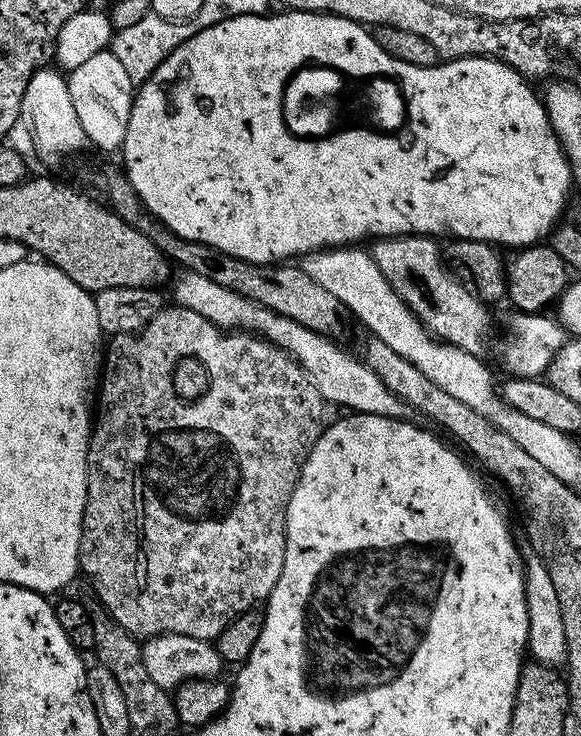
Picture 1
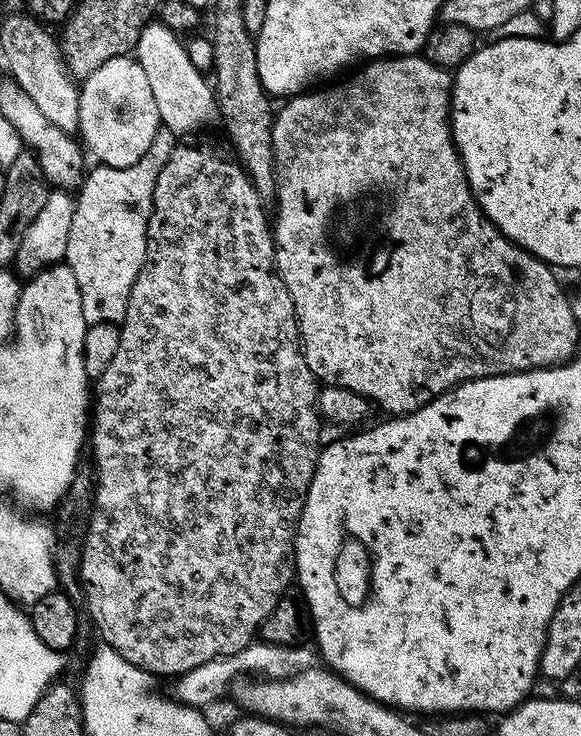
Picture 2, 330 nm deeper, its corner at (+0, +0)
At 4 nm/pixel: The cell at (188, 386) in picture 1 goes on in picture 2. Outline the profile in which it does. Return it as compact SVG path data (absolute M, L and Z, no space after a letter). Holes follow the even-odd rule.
M184 142L184 143L181 143L181 144L184 144L184 145L182 145L182 146L181 146L181 148L180 148L180 145L179 145L179 146L176 146L176 147L173 147L173 149L172 149L172 153L171 153L171 154L170 154L170 158L169 158L169 159L168 159L168 161L167 161L167 162L166 162L166 166L162 166L162 170L161 170L161 171L160 171L160 173L159 173L159 174L158 174L158 182L154 182L154 194L153 194L153 195L152 195L152 213L151 213L151 214L150 214L150 218L149 218L149 219L148 219L148 245L147 245L147 246L146 246L146 254L147 254L147 255L148 255L148 257L146 257L146 259L144 259L144 265L143 265L143 266L142 266L142 270L141 270L141 271L140 271L140 273L139 273L139 274L138 274L138 278L137 278L137 279L136 279L136 281L135 281L135 282L134 282L134 286L133 286L133 287L132 287L132 289L131 289L131 290L130 290L130 298L129 298L129 299L128 299L128 305L127 305L127 306L126 306L126 314L125 314L125 315L124 315L124 318L123 318L123 321L122 321L122 323L121 323L121 324L120 324L120 325L119 325L119 329L120 329L120 341L119 341L119 342L118 342L118 350L117 350L117 352L115 352L115 354L114 354L114 358L113 358L113 359L112 359L112 361L110 361L110 367L109 367L109 368L108 368L108 369L106 369L106 370L105 370L105 371L104 371L104 373L102 373L102 375L101 375L101 376L100 376L100 377L98 377L98 378L97 378L97 379L96 379L96 381L94 381L94 399L93 399L93 400L92 400L92 401L91 401L91 404L90 404L90 452L91 452L91 448L92 448L92 460L93 460L93 462L94 462L94 463L96 463L96 468L95 468L95 467L94 467L94 491L93 491L93 493L92 493L92 514L91 514L91 516L89 516L89 518L88 518L88 532L87 532L87 534L85 534L85 535L84 535L84 537L82 537L82 543L81 543L81 545L80 545L80 567L79 567L79 569L78 569L78 584L79 584L79 587L80 587L80 588L81 588L81 589L82 589L82 592L83 592L83 588L84 588L84 604L85 604L85 606L86 606L86 607L88 607L88 616L89 616L89 618L90 618L90 619L92 619L92 620L93 620L93 622L94 622L94 623L96 623L96 628L97 628L97 630L98 630L98 631L100 631L100 636L101 636L101 638L102 638L102 639L104 639L104 640L101 640L101 641L103 641L103 643L104 643L104 644L105 644L105 645L107 645L107 647L110 647L110 648L112 648L112 649L113 649L113 650L115 650L115 652L116 652L116 653L117 653L117 654L119 654L119 656L121 656L121 657L122 657L122 658L126 658L126 662L130 662L130 663L131 663L131 664L133 664L133 665L134 665L134 666L138 666L138 667L139 667L139 668L140 668L140 669L142 669L142 670L143 670L143 671L144 671L144 672L147 672L147 673L149 673L149 674L151 674L151 675L152 675L152 676L153 676L153 677L156 677L156 678L159 678L159 676L172 676L172 677L171 677L171 678L179 678L179 677L182 677L182 676L185 676L185 674L187 674L187 672L189 672L189 671L190 671L190 670L194 670L194 669L195 669L195 668L197 668L197 667L198 667L198 666L202 666L202 665L203 665L203 664L205 664L205 663L206 663L206 662L210 662L210 661L211 661L211 660L217 660L217 658L219 658L219 657L220 657L220 656L233 656L233 655L234 655L234 654L238 654L238 653L239 653L239 652L241 652L241 651L242 651L242 650L243 650L243 648L244 648L244 647L245 647L245 646L246 646L246 645L247 645L247 644L251 644L251 643L253 643L253 641L255 641L255 640L256 640L256 639L257 639L257 636L258 636L258 633L259 633L259 630L260 630L260 627L261 627L261 626L262 626L262 622L263 622L263 621L264 621L264 620L265 620L265 618L266 618L266 617L267 617L267 616L268 616L268 615L269 615L269 614L270 614L270 610L274 610L274 606L278 606L278 602L279 602L279 601L280 601L280 600L282 600L282 599L285 599L285 596L286 596L286 593L287 593L287 592L288 592L288 591L289 591L289 589L291 589L291 588L292 588L292 587L293 587L293 584L294 584L294 569L295 569L295 566L296 566L296 527L297 527L297 526L298 526L298 522L299 522L299 521L300 521L300 515L301 515L301 514L302 514L302 510L303 510L303 509L304 509L304 499L305 499L305 498L306 498L306 494L307 494L307 493L308 493L308 487L309 487L309 486L310 486L310 482L311 482L311 481L312 481L312 479L313 479L313 478L314 478L314 470L315 470L315 469L316 469L316 460L317 460L317 459L318 459L318 458L319 458L319 457L320 457L320 449L321 449L321 447L322 447L322 439L321 439L321 440L320 440L320 424L321 424L321 425L322 425L322 417L321 417L321 415L320 415L320 413L319 413L319 411L318 411L318 409L317 409L317 407L316 407L316 398L317 398L317 395L318 395L318 381L317 381L317 378L316 378L316 376L315 376L315 375L314 375L314 374L313 374L313 372L312 372L312 371L311 371L311 370L310 370L310 366L306 366L306 358L305 358L305 357L304 357L304 349L303 349L303 348L301 348L301 347L300 347L300 328L299 328L299 326L297 326L297 324L296 324L296 311L295 311L295 310L294 310L294 302L293 302L293 301L292 301L292 299L291 299L291 298L290 298L290 294L289 294L289 293L288 293L288 291L287 291L287 290L286 290L286 286L285 286L285 285L284 285L284 283L283 283L283 282L282 282L282 278L281 278L281 277L280 277L280 274L279 274L279 272L277 272L277 270L276 270L276 246L275 246L275 243L274 243L274 232L273 232L273 229L272 229L272 228L271 228L271 227L270 227L270 216L269 216L269 213L268 213L268 216L267 216L267 214L266 214L266 213L264 213L264 204L266 204L266 200L265 200L265 197L263 197L263 196L260 196L260 195L259 195L259 194L258 194L258 190L257 190L257 189L256 189L256 187L255 187L255 186L253 186L253 185L252 185L252 180L251 180L251 178L250 178L250 177L248 177L248 176L247 176L247 174L245 174L245 173L244 173L244 170L243 170L243 168L241 168L241 167L240 167L240 165L239 165L239 163L236 163L236 162L233 162L233 161L232 161L232 164L231 164L231 162L230 162L230 161L228 161L228 160L223 160L223 158L222 158L222 157L220 157L220 156L215 156L215 154L214 154L214 153L212 153L212 152L207 152L207 150L206 150L206 149L204 149L204 148L195 148L195 146L194 146L194 145L192 145L192 144L186 144L186 143L190 143L190 142Z

